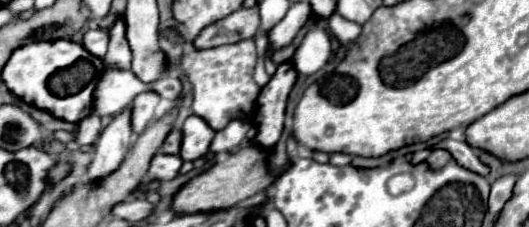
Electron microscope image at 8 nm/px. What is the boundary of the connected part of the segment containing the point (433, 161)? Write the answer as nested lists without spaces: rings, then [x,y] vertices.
[[[434,150],[434,152],[428,156],[426,164],[430,166],[430,170],[440,170],[440,168],[446,166],[450,160],[452,160],[452,158],[450,158],[450,154],[448,154],[446,150]]]

